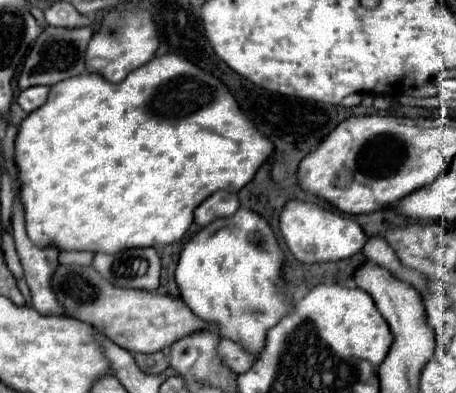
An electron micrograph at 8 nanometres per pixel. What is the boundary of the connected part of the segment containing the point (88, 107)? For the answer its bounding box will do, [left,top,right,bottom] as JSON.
[16,54,274,252]

